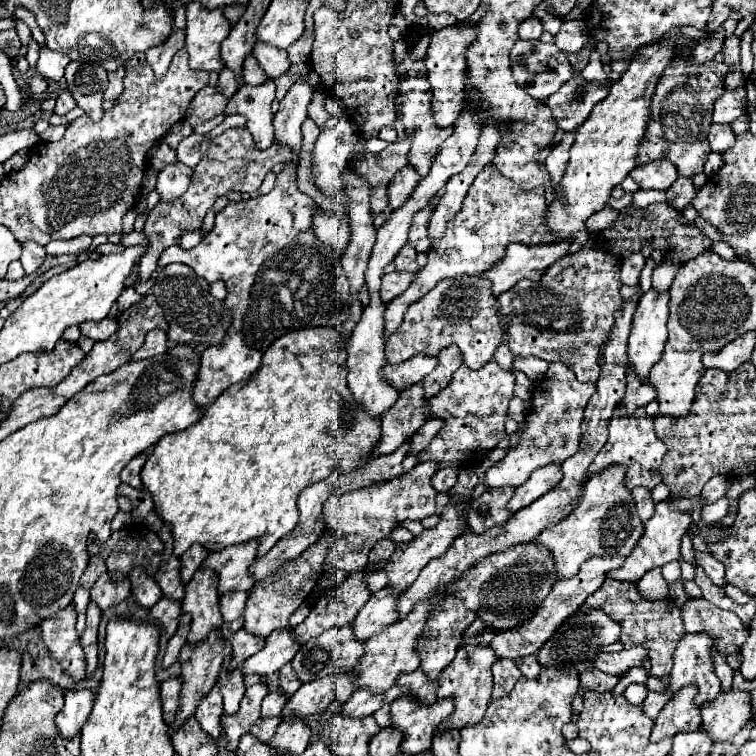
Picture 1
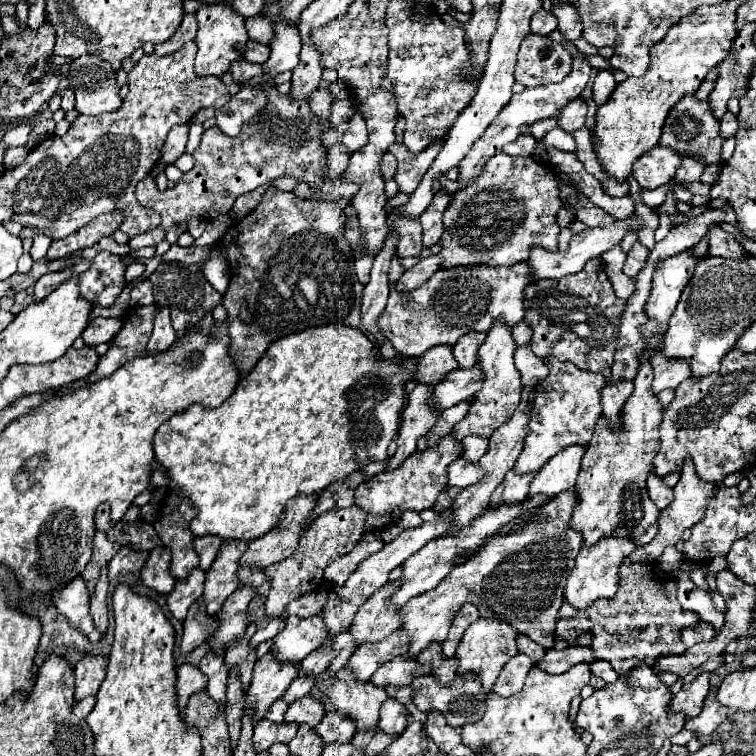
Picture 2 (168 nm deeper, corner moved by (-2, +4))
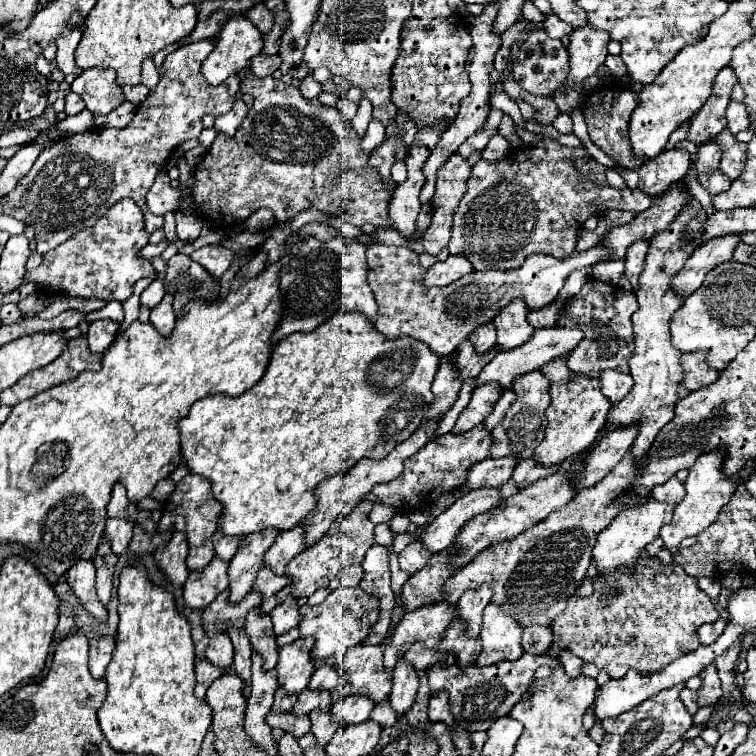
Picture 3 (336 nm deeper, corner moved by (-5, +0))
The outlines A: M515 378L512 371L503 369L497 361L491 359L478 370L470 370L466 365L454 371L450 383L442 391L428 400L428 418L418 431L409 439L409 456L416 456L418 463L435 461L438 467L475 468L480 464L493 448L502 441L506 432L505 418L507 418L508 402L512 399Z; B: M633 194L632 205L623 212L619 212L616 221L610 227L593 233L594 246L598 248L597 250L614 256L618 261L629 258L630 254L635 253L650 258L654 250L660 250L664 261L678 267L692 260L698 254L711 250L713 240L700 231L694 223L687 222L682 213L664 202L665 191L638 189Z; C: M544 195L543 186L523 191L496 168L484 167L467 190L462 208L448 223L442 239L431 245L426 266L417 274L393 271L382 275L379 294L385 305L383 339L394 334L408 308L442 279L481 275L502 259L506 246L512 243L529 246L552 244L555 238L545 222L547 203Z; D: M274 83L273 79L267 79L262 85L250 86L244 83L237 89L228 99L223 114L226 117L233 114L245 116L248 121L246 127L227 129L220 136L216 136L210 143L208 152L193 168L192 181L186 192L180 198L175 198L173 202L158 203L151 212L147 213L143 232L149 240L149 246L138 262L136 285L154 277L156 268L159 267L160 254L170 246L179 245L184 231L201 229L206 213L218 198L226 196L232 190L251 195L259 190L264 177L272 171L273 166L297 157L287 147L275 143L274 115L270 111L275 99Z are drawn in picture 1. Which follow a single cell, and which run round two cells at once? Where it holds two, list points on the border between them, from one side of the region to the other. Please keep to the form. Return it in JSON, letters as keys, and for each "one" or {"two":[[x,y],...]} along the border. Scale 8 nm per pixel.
{"A":{"two":[[428,418],[439,417],[443,424],[431,438],[429,444],[420,453],[415,455]]},"B":{"two":[[663,202],[650,203],[645,206],[632,205]]},"C":{"two":[[416,274],[406,289],[384,304]]},"D":{"two":[[246,127],[252,137],[252,143],[258,149],[266,149],[274,143]]}}

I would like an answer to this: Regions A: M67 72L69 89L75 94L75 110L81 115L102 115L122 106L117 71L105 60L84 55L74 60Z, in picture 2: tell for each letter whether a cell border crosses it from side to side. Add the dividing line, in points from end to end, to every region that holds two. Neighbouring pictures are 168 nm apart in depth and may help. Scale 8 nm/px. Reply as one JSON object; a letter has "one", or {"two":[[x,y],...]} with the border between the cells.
{"A":"one"}

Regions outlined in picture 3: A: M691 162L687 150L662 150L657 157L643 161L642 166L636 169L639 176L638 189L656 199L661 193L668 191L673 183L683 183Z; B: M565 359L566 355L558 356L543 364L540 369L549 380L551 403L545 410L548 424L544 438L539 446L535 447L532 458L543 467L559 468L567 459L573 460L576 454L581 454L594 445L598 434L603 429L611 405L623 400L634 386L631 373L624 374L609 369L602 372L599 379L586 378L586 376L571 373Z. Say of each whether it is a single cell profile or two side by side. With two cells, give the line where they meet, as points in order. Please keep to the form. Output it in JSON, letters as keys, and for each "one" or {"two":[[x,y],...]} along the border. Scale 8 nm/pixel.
{"A":"one","B":{"two":[[599,379],[600,391],[612,403]]}}

